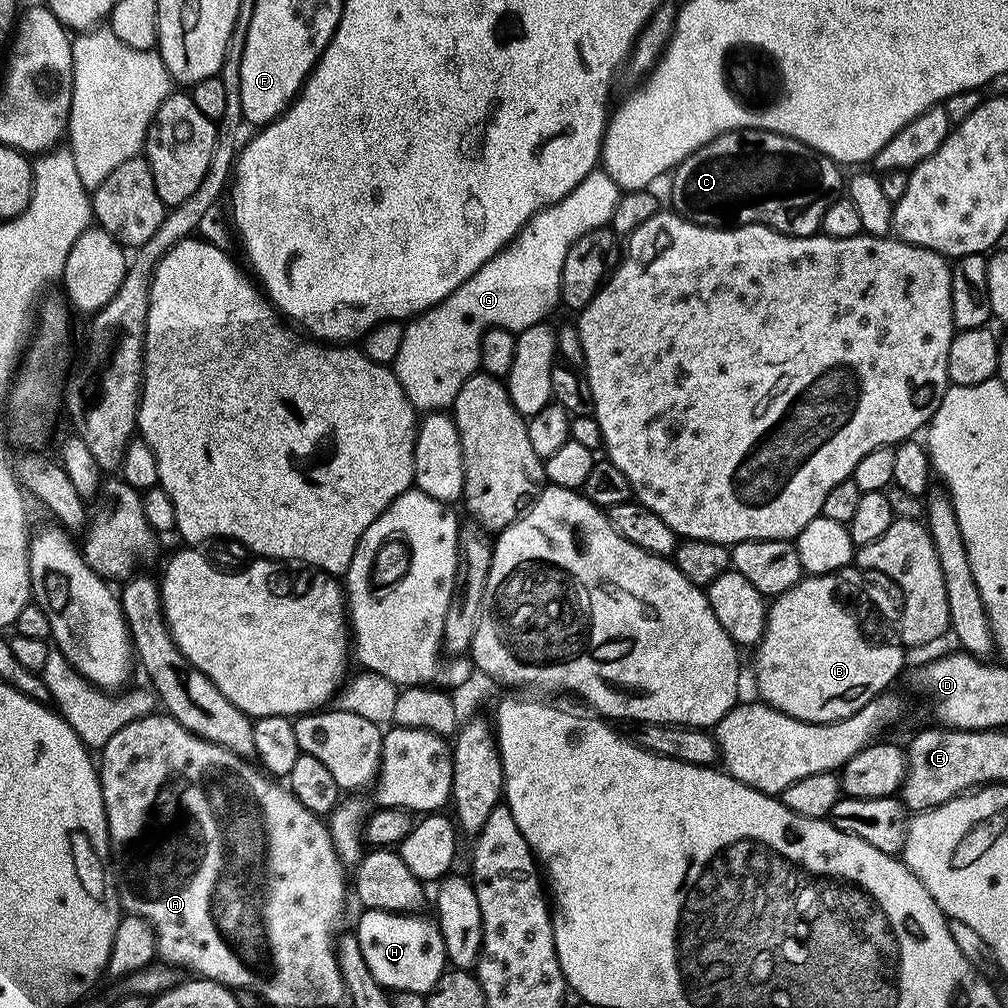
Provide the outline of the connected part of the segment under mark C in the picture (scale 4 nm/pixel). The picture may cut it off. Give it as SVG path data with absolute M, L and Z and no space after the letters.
M737 128L722 133L706 146L702 146L694 154L690 154L671 173L672 179L672 204L671 207L679 216L692 220L696 224L705 224L708 228L722 228L725 226L739 226L742 224L765 224L768 228L773 228L775 232L781 232L787 236L815 236L821 231L820 223L828 207L834 203L845 191L846 176L841 165L837 161L831 160L829 156L823 156L820 152L815 152L812 148L807 148L802 142L798 142L789 136L783 136L777 132L768 132L764 128Z

